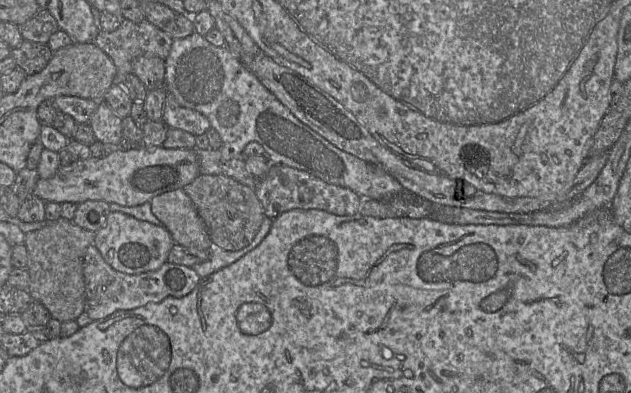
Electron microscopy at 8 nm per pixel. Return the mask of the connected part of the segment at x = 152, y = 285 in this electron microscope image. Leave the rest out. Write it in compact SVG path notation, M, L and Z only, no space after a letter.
M90 245L86 250L83 277L85 283L84 313L93 321L119 310L130 310L148 303L159 303L167 297L184 297L195 288L201 279L192 268L168 262L157 270L141 274L119 272L106 263L94 245Z

